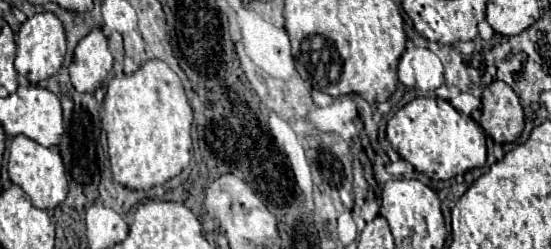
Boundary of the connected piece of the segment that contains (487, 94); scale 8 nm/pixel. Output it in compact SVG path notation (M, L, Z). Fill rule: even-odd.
M492 81L482 93L482 129L496 143L512 143L524 129L524 113L518 95L504 81Z

